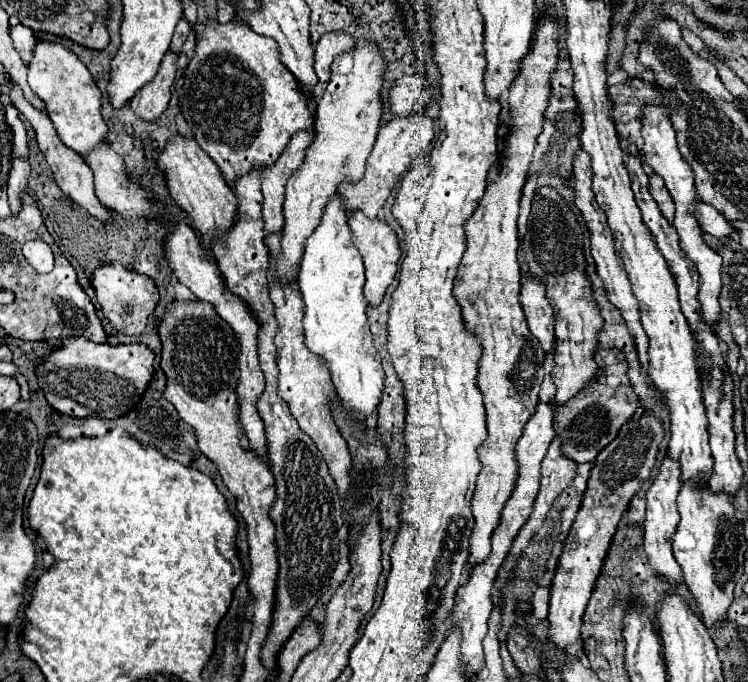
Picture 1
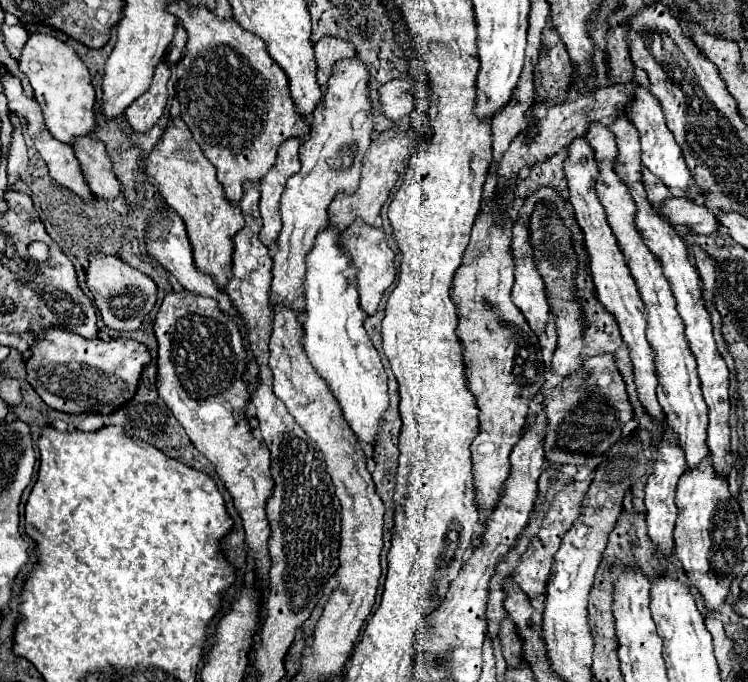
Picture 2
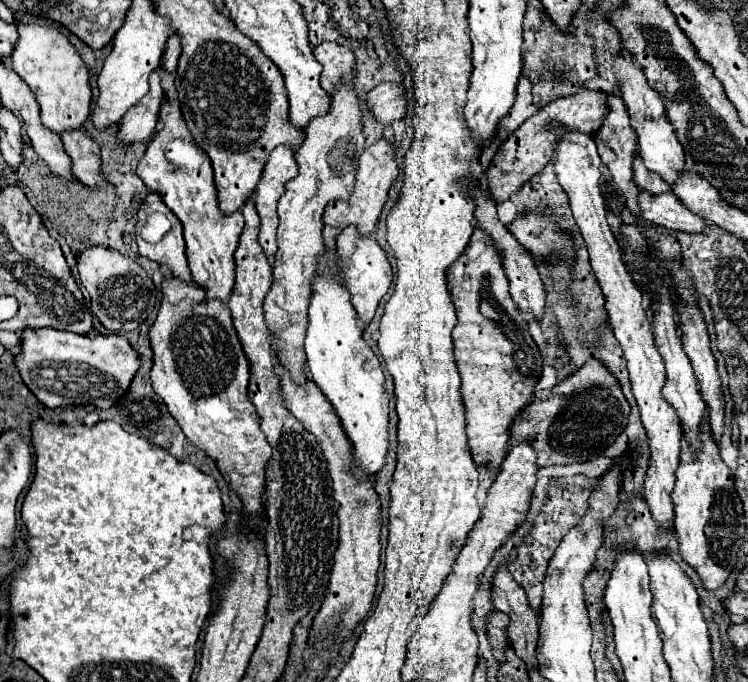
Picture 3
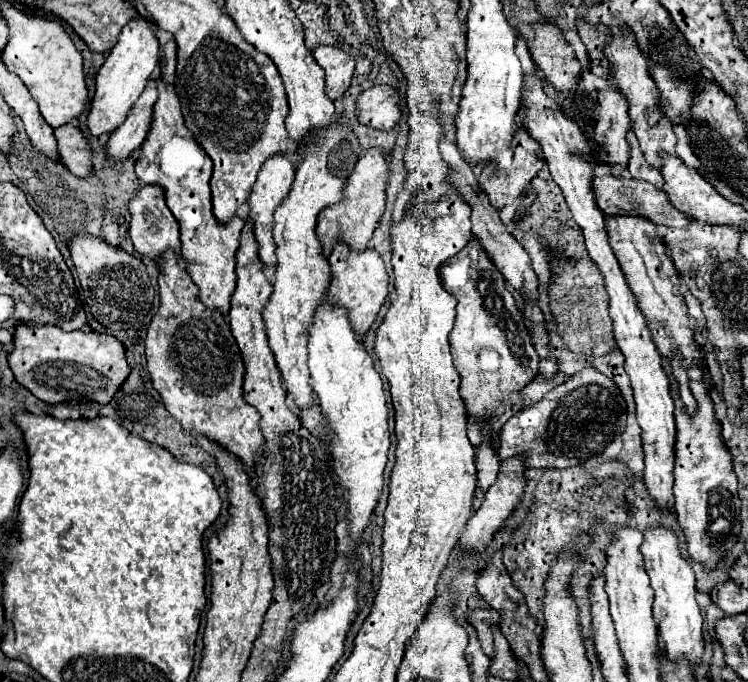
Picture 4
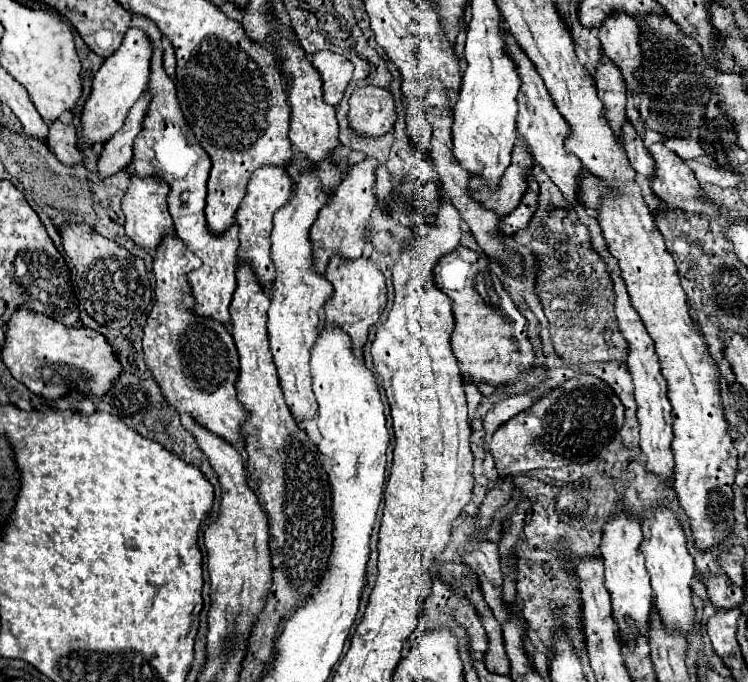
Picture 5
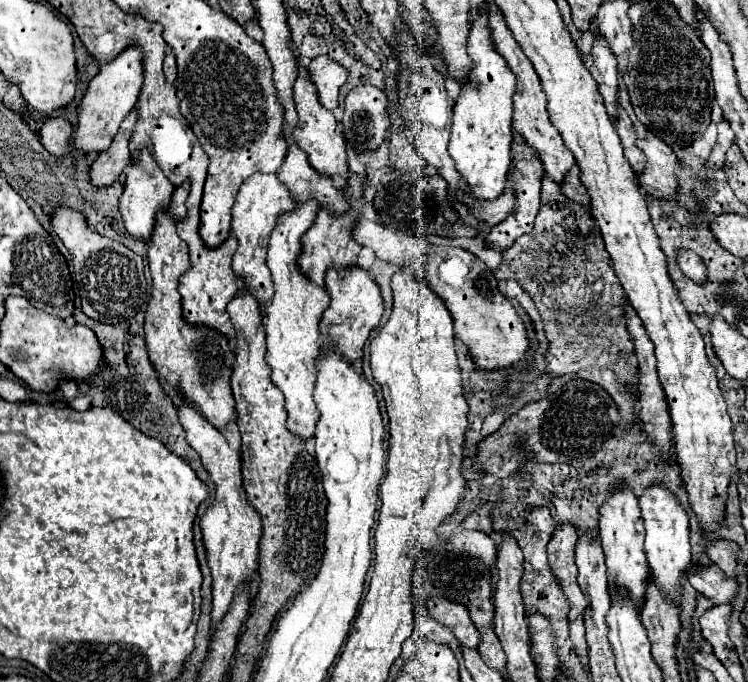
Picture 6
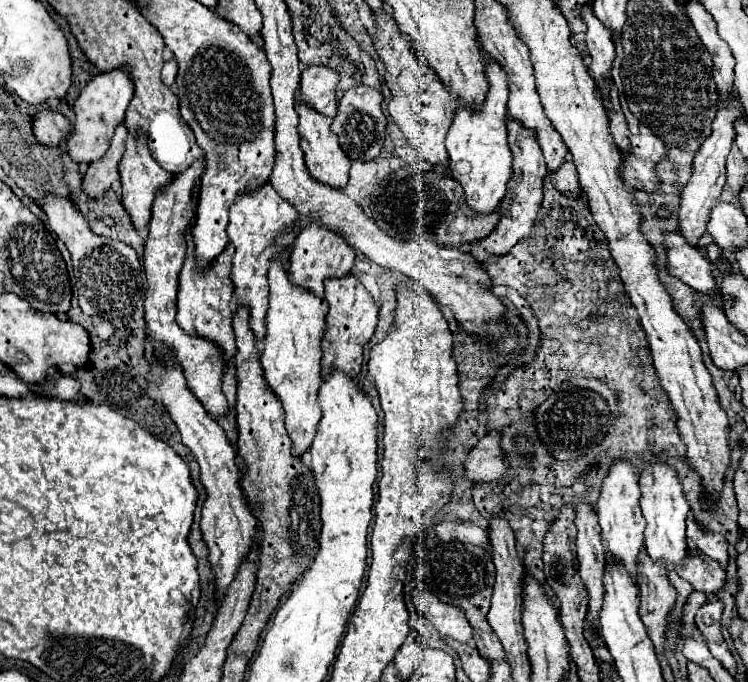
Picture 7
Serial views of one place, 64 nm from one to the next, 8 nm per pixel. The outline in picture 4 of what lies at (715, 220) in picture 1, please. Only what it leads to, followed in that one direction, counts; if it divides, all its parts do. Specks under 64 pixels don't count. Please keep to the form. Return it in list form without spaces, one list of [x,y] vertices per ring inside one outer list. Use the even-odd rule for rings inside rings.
[[[624,172],[624,176],[616,178],[616,176],[594,176],[594,192],[598,198],[598,206],[608,212],[608,214],[620,214],[620,212],[640,212],[640,216],[648,216],[648,220],[652,220],[654,224],[662,224],[668,228],[688,228],[688,224],[692,224],[692,218],[688,218],[686,214],[682,214],[680,210],[676,210],[668,196],[664,196],[662,190],[656,190],[652,184],[644,184],[640,180],[634,180],[628,176],[628,172]]]

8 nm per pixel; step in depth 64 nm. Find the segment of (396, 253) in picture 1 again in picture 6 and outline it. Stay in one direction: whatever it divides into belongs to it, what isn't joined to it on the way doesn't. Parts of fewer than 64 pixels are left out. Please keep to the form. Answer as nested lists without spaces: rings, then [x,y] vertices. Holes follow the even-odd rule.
[[[360,266],[328,268],[326,286],[328,286],[332,300],[320,322],[320,332],[322,332],[324,344],[334,342],[338,346],[338,350],[344,354],[344,358],[354,362],[354,360],[362,358],[362,348],[364,348],[370,332],[378,326],[378,322],[382,318],[382,312],[384,312],[382,288],[370,270],[364,270]]]

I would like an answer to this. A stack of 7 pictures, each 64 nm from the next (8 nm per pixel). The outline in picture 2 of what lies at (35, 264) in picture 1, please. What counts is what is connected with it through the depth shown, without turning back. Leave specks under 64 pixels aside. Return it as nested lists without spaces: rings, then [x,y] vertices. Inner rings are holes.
[[[34,242],[28,246],[28,256],[32,256],[32,260],[36,260],[38,264],[46,264],[48,262],[48,246],[42,242]]]

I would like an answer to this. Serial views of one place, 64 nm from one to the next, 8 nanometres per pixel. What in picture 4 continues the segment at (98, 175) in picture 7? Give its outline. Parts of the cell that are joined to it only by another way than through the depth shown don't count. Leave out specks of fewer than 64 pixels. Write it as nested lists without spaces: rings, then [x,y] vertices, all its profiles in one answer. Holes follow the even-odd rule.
[[[150,78],[146,84],[146,90],[142,92],[138,102],[128,112],[128,118],[124,120],[124,124],[112,132],[106,144],[108,158],[112,160],[126,158],[136,148],[142,146],[152,126],[152,114],[154,114],[156,100],[158,100],[158,86],[156,86],[156,80]]]

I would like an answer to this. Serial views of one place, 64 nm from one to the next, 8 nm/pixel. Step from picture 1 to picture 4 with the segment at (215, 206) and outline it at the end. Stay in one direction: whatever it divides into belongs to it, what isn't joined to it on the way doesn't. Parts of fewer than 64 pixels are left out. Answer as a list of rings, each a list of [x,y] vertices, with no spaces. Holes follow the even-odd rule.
[[[158,80],[158,102],[154,108],[152,130],[140,146],[140,156],[136,160],[136,176],[142,184],[158,184],[164,190],[166,204],[180,224],[182,256],[188,260],[188,274],[200,288],[200,300],[208,308],[216,308],[228,314],[230,298],[236,286],[236,250],[244,220],[234,216],[228,224],[220,224],[212,212],[212,160],[196,144],[192,132],[186,128],[180,102],[172,86]]]

